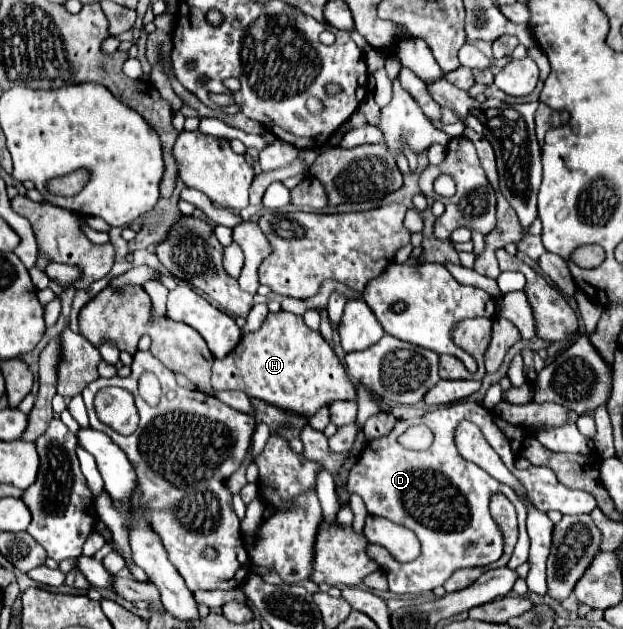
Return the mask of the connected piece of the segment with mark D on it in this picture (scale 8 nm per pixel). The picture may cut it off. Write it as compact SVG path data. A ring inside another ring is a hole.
M469 400L441 406L433 412L427 412L421 418L397 420L395 428L387 436L379 440L371 440L363 448L347 482L347 490L363 498L369 514L381 514L383 518L389 518L391 522L413 530L421 542L421 556L407 564L399 564L397 560L393 560L382 546L368 544L367 553L387 572L389 590L395 594L427 592L427 590L441 586L459 568L487 566L499 560L499 556L503 554L503 538L501 538L497 524L493 522L489 514L489 498L497 492L505 494L513 502L517 512L518 541L507 566L515 570L519 564L527 561L529 540L527 540L527 530L525 530L525 516L527 516L525 506L509 486L497 482L483 468L459 456L455 442L453 442L453 430L459 418L467 418L475 422L479 428L483 428L483 436L487 438L491 448L497 450L505 466L523 482L523 486L527 488L527 496L531 498L531 502L537 502L539 510L543 512L563 510L563 514L591 514L597 508L597 502L589 492L571 490L559 484L551 468L535 468L535 466L529 470L515 468L515 458L519 456L521 446L527 440L527 436L535 436L546 448L554 452L596 453L593 440L585 438L577 430L579 414L573 410L569 410L569 418L565 420L565 424L553 426L553 428L509 424L501 416ZM415 424L425 424L435 434L433 444L423 452L407 450L397 440L409 426L415 426Z

